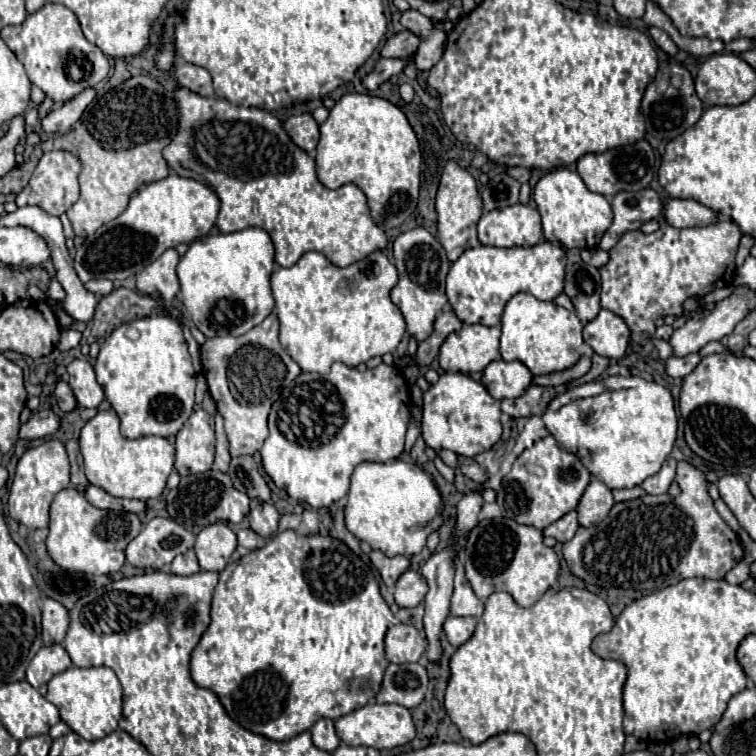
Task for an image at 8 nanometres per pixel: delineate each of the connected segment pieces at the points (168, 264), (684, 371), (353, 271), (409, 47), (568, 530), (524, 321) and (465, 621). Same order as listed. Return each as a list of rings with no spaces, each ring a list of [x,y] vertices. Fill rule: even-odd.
[[[176,249],[164,251],[154,263],[150,263],[136,279],[136,287],[140,293],[146,295],[160,295],[164,299],[164,305],[170,305],[170,301],[180,291],[180,283],[176,277],[176,265],[178,265],[178,253]]]
[[[692,353],[692,355],[686,355],[686,357],[668,357],[664,367],[666,367],[666,373],[670,377],[686,377],[698,363],[700,363],[700,355],[698,353]]]
[[[318,251],[304,253],[292,267],[276,267],[270,287],[280,321],[280,345],[302,371],[320,375],[326,375],[336,361],[356,367],[376,355],[396,351],[406,333],[404,317],[390,299],[390,289],[396,281],[396,267],[382,251],[374,251],[344,269],[332,265]]]
[[[404,29],[384,43],[382,57],[408,57],[408,55],[416,53],[416,49],[418,49],[416,35],[408,29]]]
[[[570,511],[564,517],[560,517],[558,521],[554,521],[552,525],[548,525],[544,529],[544,535],[554,537],[560,543],[566,543],[566,541],[570,541],[574,537],[574,533],[576,533],[578,527],[580,527],[578,525],[578,513],[576,511]]]
[[[516,293],[504,307],[501,318],[500,354],[504,361],[520,361],[530,373],[546,375],[572,367],[582,345],[582,323],[576,313],[550,301],[538,301],[530,293]]]
[[[448,617],[444,621],[444,633],[448,643],[454,649],[460,647],[464,641],[468,641],[468,637],[472,637],[476,623],[478,623],[476,617]]]

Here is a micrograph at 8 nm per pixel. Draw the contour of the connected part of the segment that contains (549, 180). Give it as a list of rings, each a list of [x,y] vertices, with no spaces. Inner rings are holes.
[[[556,169],[546,173],[534,187],[532,199],[542,215],[542,229],[546,241],[556,241],[566,249],[594,249],[600,237],[612,223],[612,209],[604,195],[586,189],[576,171]]]

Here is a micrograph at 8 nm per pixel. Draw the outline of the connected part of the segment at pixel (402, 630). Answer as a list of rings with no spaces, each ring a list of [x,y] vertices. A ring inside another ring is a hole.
[[[392,623],[388,627],[384,645],[386,645],[386,659],[390,663],[414,663],[424,653],[426,639],[412,625]]]

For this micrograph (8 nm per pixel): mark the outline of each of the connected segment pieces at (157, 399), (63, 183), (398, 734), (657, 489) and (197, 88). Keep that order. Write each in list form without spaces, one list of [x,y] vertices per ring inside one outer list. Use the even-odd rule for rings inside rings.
[[[152,315],[152,317],[144,317],[144,319],[136,319],[136,321],[120,325],[100,345],[100,353],[98,353],[94,371],[96,371],[98,383],[102,385],[102,389],[106,393],[108,403],[120,417],[120,433],[126,439],[138,439],[138,437],[146,437],[146,435],[174,437],[192,413],[194,389],[196,389],[194,367],[192,367],[192,359],[190,359],[182,329],[172,317]]]
[[[50,151],[44,153],[42,159],[38,161],[28,185],[16,195],[16,205],[38,205],[42,207],[48,215],[62,215],[66,213],[76,201],[78,201],[78,173],[82,165],[80,161],[68,153],[68,151]]]
[[[368,703],[348,715],[342,715],[334,721],[336,733],[342,743],[346,745],[364,745],[364,747],[374,747],[374,749],[392,749],[398,745],[406,745],[414,739],[416,731],[412,725],[410,711],[404,709],[402,705],[378,705],[378,703]]]
[[[668,457],[668,459],[664,461],[662,469],[660,469],[656,475],[648,477],[648,479],[642,483],[642,489],[644,489],[646,493],[650,493],[650,495],[666,493],[668,487],[670,487],[670,483],[674,481],[674,475],[676,475],[676,461],[674,461],[672,457]]]
[[[180,63],[174,69],[176,81],[178,85],[202,95],[202,97],[212,97],[214,89],[212,89],[212,77],[204,67],[192,65],[192,63]]]

